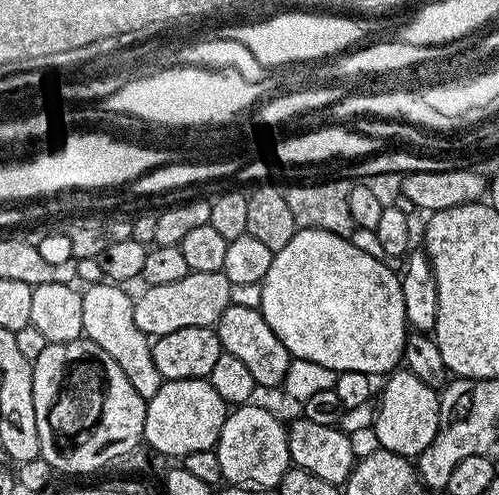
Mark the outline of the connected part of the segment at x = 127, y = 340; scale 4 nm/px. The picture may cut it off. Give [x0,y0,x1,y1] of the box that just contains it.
[81,280,163,400]

